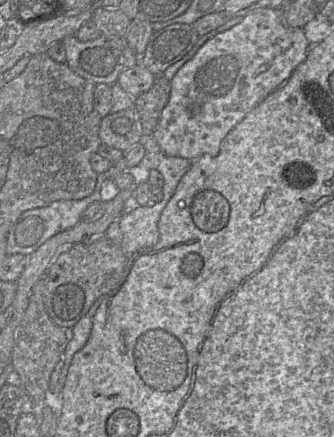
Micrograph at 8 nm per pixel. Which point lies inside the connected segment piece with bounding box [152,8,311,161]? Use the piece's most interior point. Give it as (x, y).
(234, 71)

